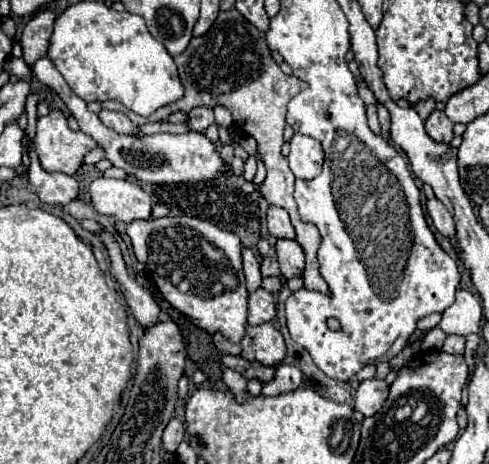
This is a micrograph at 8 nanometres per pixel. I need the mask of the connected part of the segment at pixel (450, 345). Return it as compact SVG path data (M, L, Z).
M447 336L445 344L443 344L443 352L447 352L447 354L463 354L463 346L465 346L463 336Z

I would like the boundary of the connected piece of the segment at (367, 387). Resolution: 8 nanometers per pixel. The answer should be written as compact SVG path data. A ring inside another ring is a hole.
M365 380L355 392L355 410L359 410L363 416L373 416L381 410L383 402L387 400L387 394L389 386L383 380Z

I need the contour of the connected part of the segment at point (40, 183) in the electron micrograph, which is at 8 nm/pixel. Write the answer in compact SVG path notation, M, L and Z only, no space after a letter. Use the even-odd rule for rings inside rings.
M29 140L29 158L31 158L31 164L27 170L27 178L29 178L31 190L39 196L39 200L43 204L61 204L63 206L77 196L77 192L79 192L77 180L67 174L45 172L37 160L31 140Z

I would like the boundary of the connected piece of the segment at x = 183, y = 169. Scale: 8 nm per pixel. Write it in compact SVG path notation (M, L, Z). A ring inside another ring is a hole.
M41 58L33 64L33 74L49 88L53 88L59 98L69 108L71 116L79 122L81 130L89 134L99 148L105 150L105 158L117 166L123 168L127 174L137 176L143 182L155 182L155 184L179 184L179 182L201 182L201 180L213 180L219 176L221 168L225 166L221 156L213 150L211 140L201 132L189 132L189 134L151 134L151 136L125 136L119 134L99 122L99 116L87 110L87 102L73 94L65 78L59 74L59 70L53 66L49 58Z

